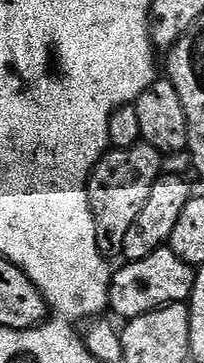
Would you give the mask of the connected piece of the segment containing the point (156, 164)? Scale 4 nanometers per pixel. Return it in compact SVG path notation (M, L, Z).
M140 144L133 148L108 149L103 159L93 168L91 178L87 181L87 191L97 228L97 248L104 258L114 260L122 255L129 228L137 224L141 208L145 208L153 193L153 184L157 184L157 180L165 173L163 162L164 155L159 154L157 148Z

